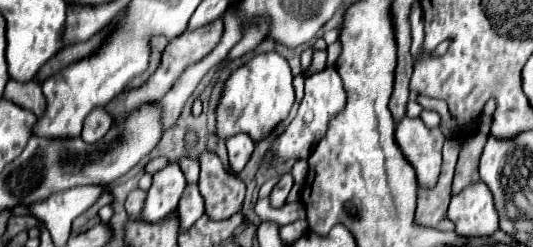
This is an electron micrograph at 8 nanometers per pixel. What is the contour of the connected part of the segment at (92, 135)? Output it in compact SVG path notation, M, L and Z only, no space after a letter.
M100 107L100 109L94 109L88 117L86 117L86 121L84 121L84 129L82 129L82 139L86 141L86 143L94 143L94 141L98 141L98 137L104 137L106 135L106 131L110 129L110 125L112 125L112 117Z

